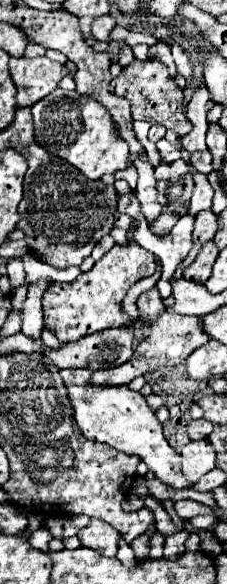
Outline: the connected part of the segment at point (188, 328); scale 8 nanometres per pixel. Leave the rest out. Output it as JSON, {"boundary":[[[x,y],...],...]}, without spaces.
{"boundary":[[[162,312],[156,316],[154,324],[150,326],[150,334],[138,344],[138,348],[134,350],[134,356],[126,364],[110,368],[110,370],[92,372],[88,382],[92,386],[126,386],[126,384],[130,384],[130,380],[134,380],[136,376],[142,376],[146,372],[158,370],[162,366],[182,364],[190,352],[194,352],[198,346],[202,346],[206,342],[208,342],[208,334],[204,334],[200,318],[182,316],[176,312]]]}

